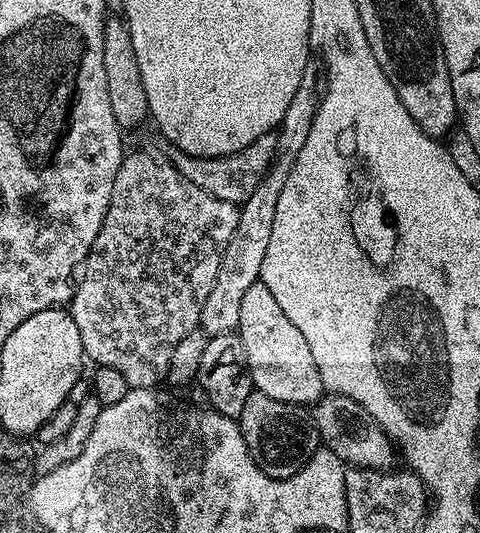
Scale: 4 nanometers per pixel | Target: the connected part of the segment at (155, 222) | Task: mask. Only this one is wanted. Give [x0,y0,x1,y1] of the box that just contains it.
[71,152,240,389]

